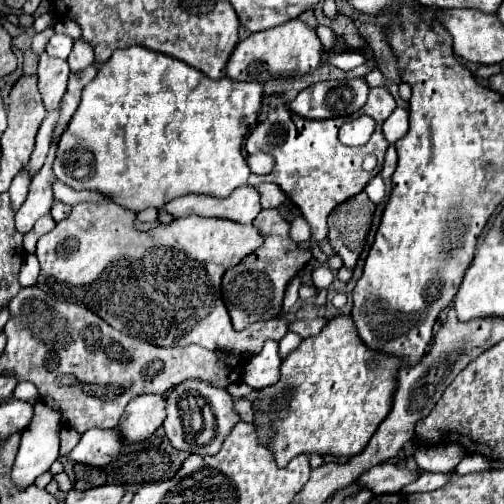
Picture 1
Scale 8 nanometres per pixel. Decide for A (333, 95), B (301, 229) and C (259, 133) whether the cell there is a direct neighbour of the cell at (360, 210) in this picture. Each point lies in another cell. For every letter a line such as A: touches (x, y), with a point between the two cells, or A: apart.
A: apart
B: apart
C: touches (337, 206)

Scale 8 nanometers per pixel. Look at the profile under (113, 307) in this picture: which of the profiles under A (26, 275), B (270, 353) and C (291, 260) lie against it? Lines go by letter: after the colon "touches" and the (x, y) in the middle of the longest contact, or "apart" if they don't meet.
A: touches (40, 267)
B: touches (263, 346)
C: touches (233, 267)

